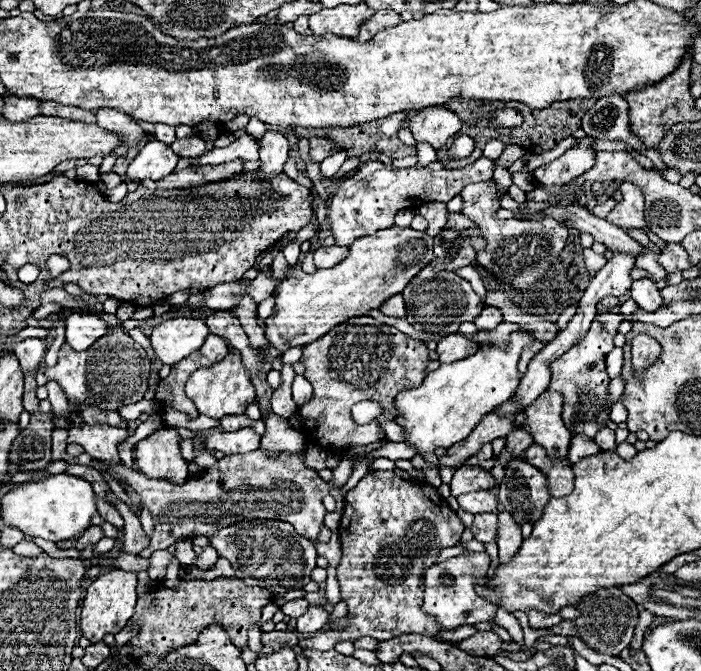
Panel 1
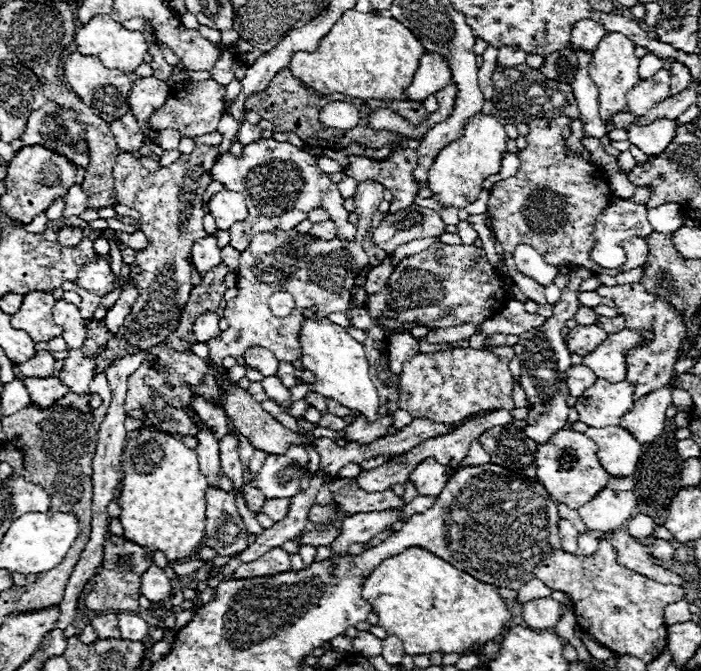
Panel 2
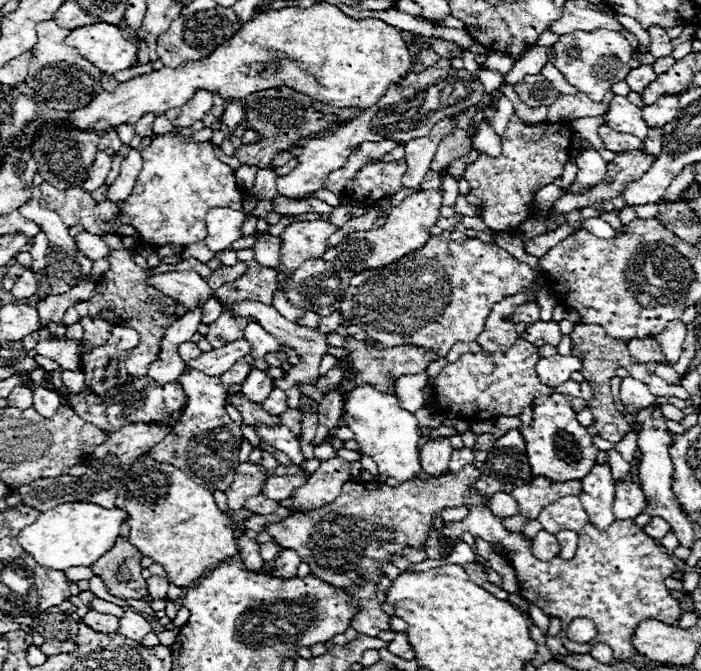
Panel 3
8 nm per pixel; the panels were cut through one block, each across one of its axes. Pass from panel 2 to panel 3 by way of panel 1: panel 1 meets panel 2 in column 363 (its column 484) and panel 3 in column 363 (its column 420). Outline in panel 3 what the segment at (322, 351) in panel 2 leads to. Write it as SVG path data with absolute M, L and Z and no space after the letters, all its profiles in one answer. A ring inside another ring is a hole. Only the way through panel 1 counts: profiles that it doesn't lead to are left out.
M370 384L356 386L346 396L342 416L346 426L354 432L354 440L358 442L362 454L370 456L378 464L378 478L396 478L398 482L412 480L422 468L418 460L418 420L412 412L398 406L398 398L392 394L384 394Z

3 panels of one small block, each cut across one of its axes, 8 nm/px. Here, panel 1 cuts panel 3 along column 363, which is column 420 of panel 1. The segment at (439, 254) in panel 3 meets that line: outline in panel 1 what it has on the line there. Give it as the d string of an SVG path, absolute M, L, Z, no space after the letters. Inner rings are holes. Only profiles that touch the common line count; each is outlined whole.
M430 266L422 268L420 274L416 274L410 280L410 284L404 288L402 296L406 300L406 312L408 312L406 320L416 330L424 330L424 332L432 332L432 334L448 336L458 330L460 322L472 322L482 310L480 298L476 296L476 292L472 290L468 280L464 280L452 272L434 272Z

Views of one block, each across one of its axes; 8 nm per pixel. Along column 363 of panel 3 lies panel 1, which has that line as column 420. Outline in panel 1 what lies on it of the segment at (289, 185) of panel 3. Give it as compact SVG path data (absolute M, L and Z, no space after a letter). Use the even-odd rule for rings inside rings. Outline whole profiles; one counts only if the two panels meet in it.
M432 106L414 114L408 126L416 142L426 142L434 146L434 150L440 150L440 146L444 146L446 140L460 130L462 120L448 108Z

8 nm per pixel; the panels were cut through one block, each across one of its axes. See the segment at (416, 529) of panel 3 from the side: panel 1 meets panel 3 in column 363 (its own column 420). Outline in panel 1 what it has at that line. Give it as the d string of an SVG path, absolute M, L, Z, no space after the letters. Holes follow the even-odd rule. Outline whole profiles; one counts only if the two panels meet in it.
M394 472L366 474L356 488L346 494L338 532L342 560L336 568L336 576L352 620L340 632L330 630L302 638L298 646L326 651L342 640L358 640L362 636L392 640L402 634L438 634L440 630L432 616L420 612L424 572L436 564L438 552L456 546L464 532L462 520L450 510L438 490L424 482L402 480Z

